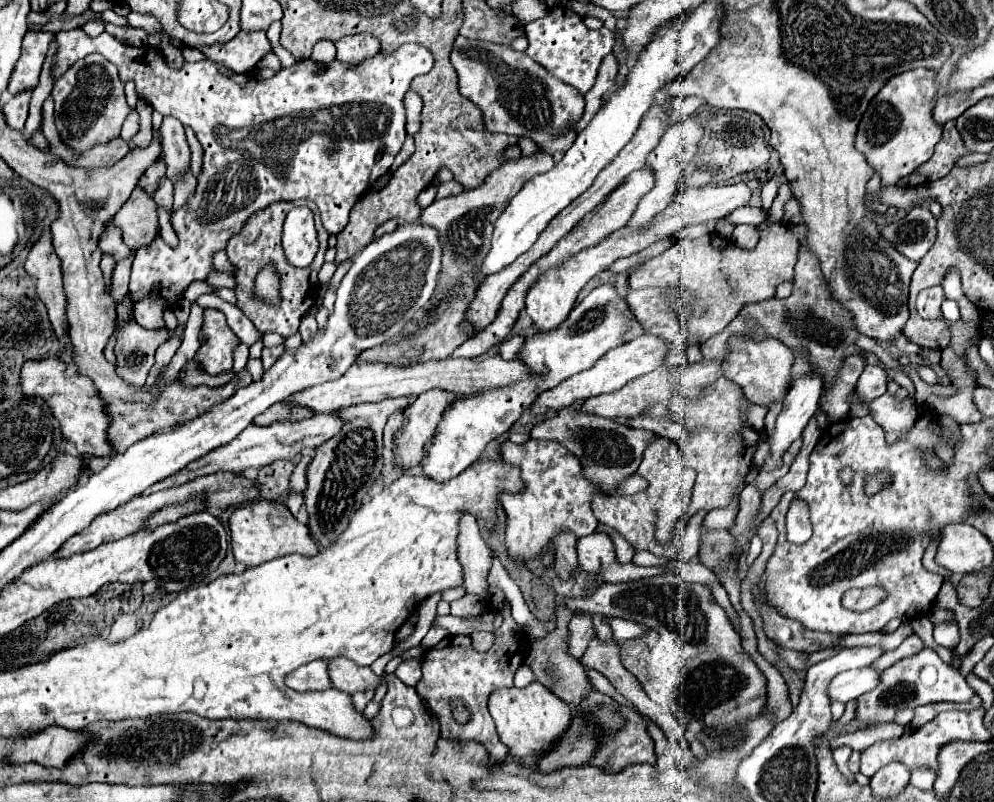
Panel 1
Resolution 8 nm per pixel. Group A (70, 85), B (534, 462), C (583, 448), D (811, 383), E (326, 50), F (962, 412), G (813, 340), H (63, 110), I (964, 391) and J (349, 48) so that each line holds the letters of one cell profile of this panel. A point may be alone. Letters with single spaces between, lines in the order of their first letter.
A H
B
C
D
E
F I
G
J

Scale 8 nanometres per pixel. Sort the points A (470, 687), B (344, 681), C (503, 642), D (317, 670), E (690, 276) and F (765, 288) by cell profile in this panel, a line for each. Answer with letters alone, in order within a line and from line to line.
A C
B
D
E F

